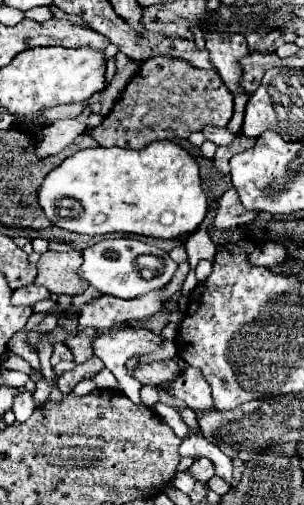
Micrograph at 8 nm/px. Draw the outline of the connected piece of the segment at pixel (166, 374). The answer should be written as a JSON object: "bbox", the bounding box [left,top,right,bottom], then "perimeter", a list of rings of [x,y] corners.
{"bbox":[134,356,182,386],"perimeter":[[[178,356],[164,360],[164,362],[152,362],[152,364],[138,364],[134,370],[134,378],[142,384],[154,384],[154,386],[168,386],[176,376],[182,372],[182,360]]]}

